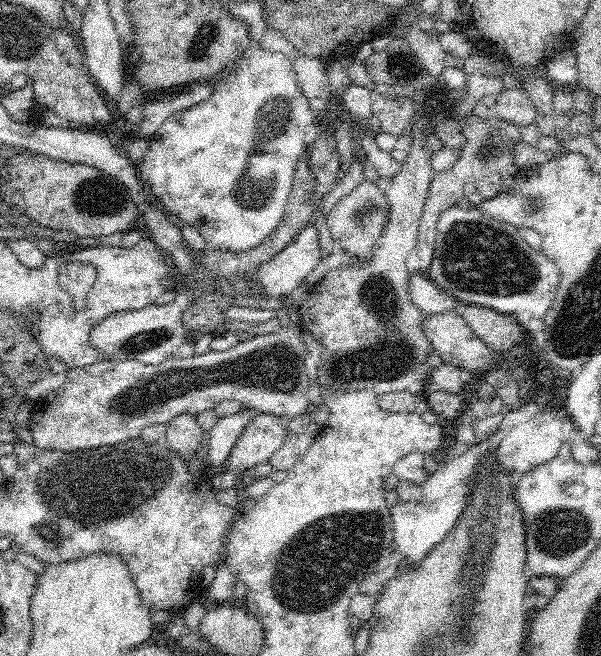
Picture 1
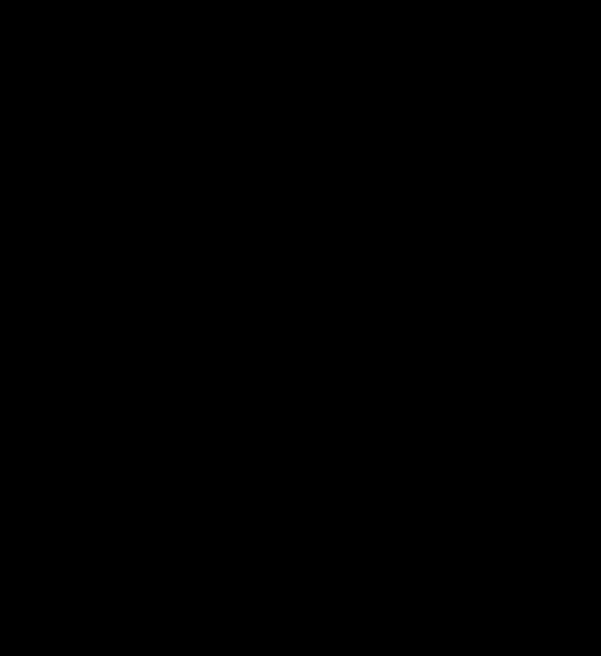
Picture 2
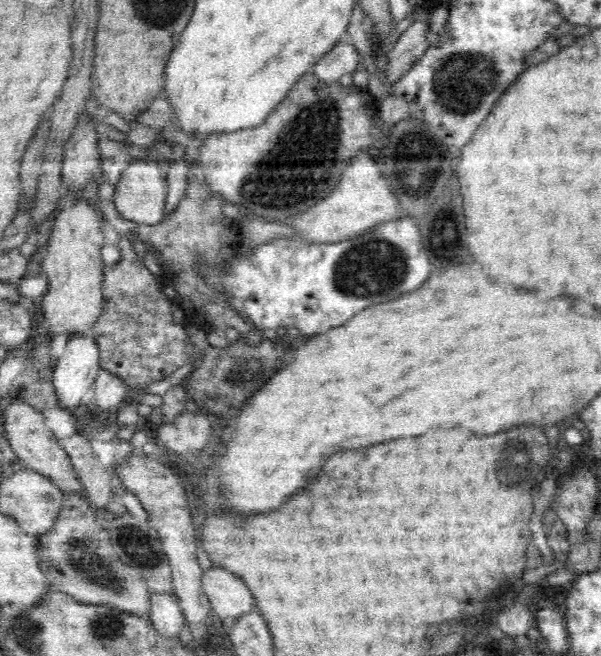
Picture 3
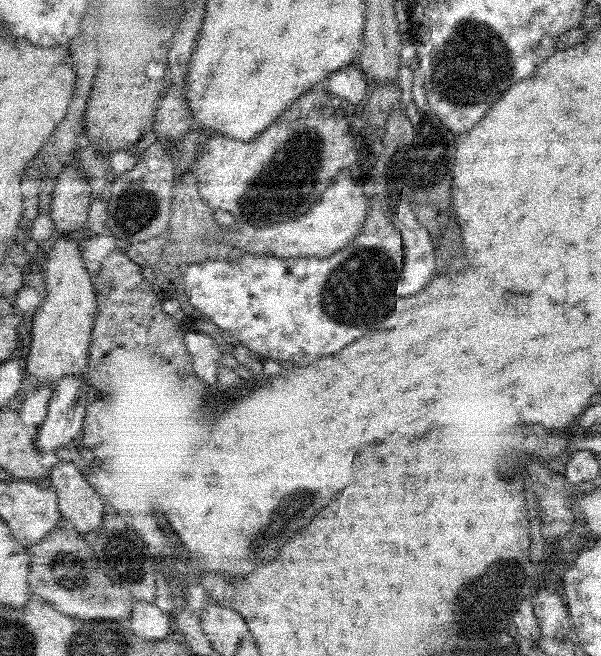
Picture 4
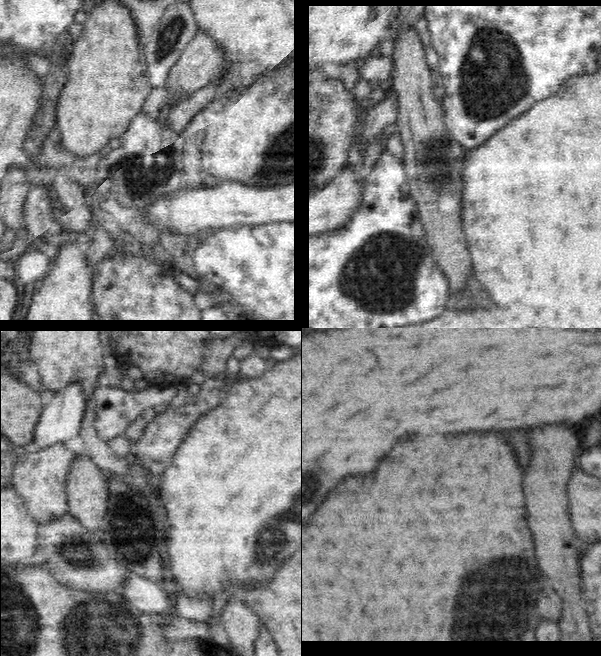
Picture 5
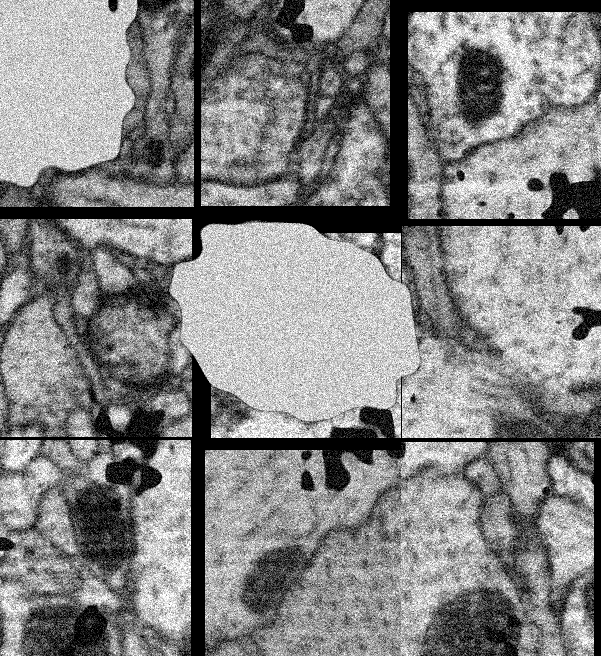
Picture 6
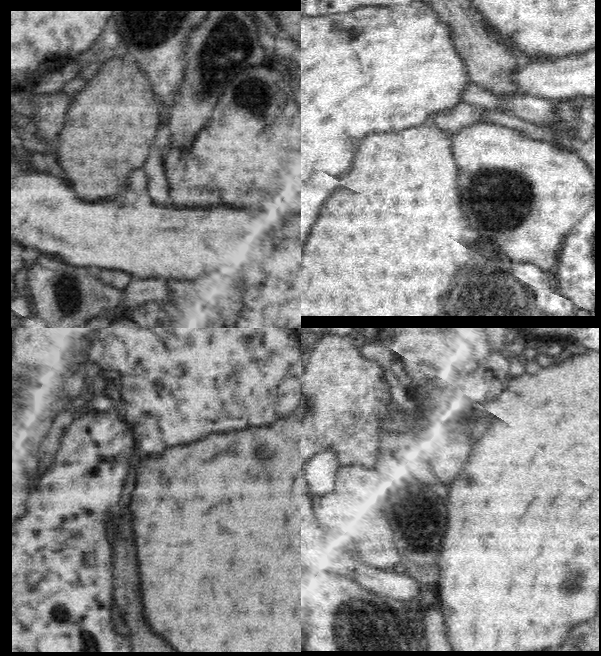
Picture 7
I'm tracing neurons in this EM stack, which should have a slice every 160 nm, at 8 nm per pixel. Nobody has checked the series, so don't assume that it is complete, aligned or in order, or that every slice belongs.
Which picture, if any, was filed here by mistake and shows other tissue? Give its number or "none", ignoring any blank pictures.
1

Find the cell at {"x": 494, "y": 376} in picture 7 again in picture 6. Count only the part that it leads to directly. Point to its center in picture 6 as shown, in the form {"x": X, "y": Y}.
{"x": 176, "y": 404}

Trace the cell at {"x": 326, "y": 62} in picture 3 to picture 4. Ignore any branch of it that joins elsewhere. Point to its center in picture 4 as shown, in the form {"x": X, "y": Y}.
{"x": 352, "y": 84}

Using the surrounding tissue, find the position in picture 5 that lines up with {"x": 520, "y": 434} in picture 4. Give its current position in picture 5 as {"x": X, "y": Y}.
{"x": 532, "y": 425}

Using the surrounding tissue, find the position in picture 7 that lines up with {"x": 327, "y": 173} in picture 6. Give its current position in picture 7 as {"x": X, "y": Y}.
{"x": 41, "y": 497}

